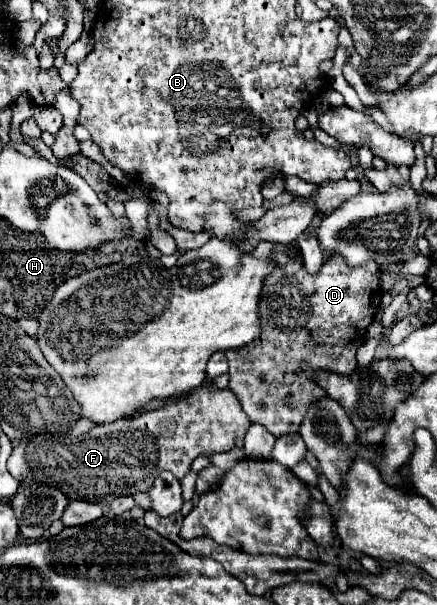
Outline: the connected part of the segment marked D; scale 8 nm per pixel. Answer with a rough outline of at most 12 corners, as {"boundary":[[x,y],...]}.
{"boundary":[[274,245],[262,333],[226,351],[250,423],[298,433],[326,397],[300,369],[352,373],[380,267],[316,275]]}

